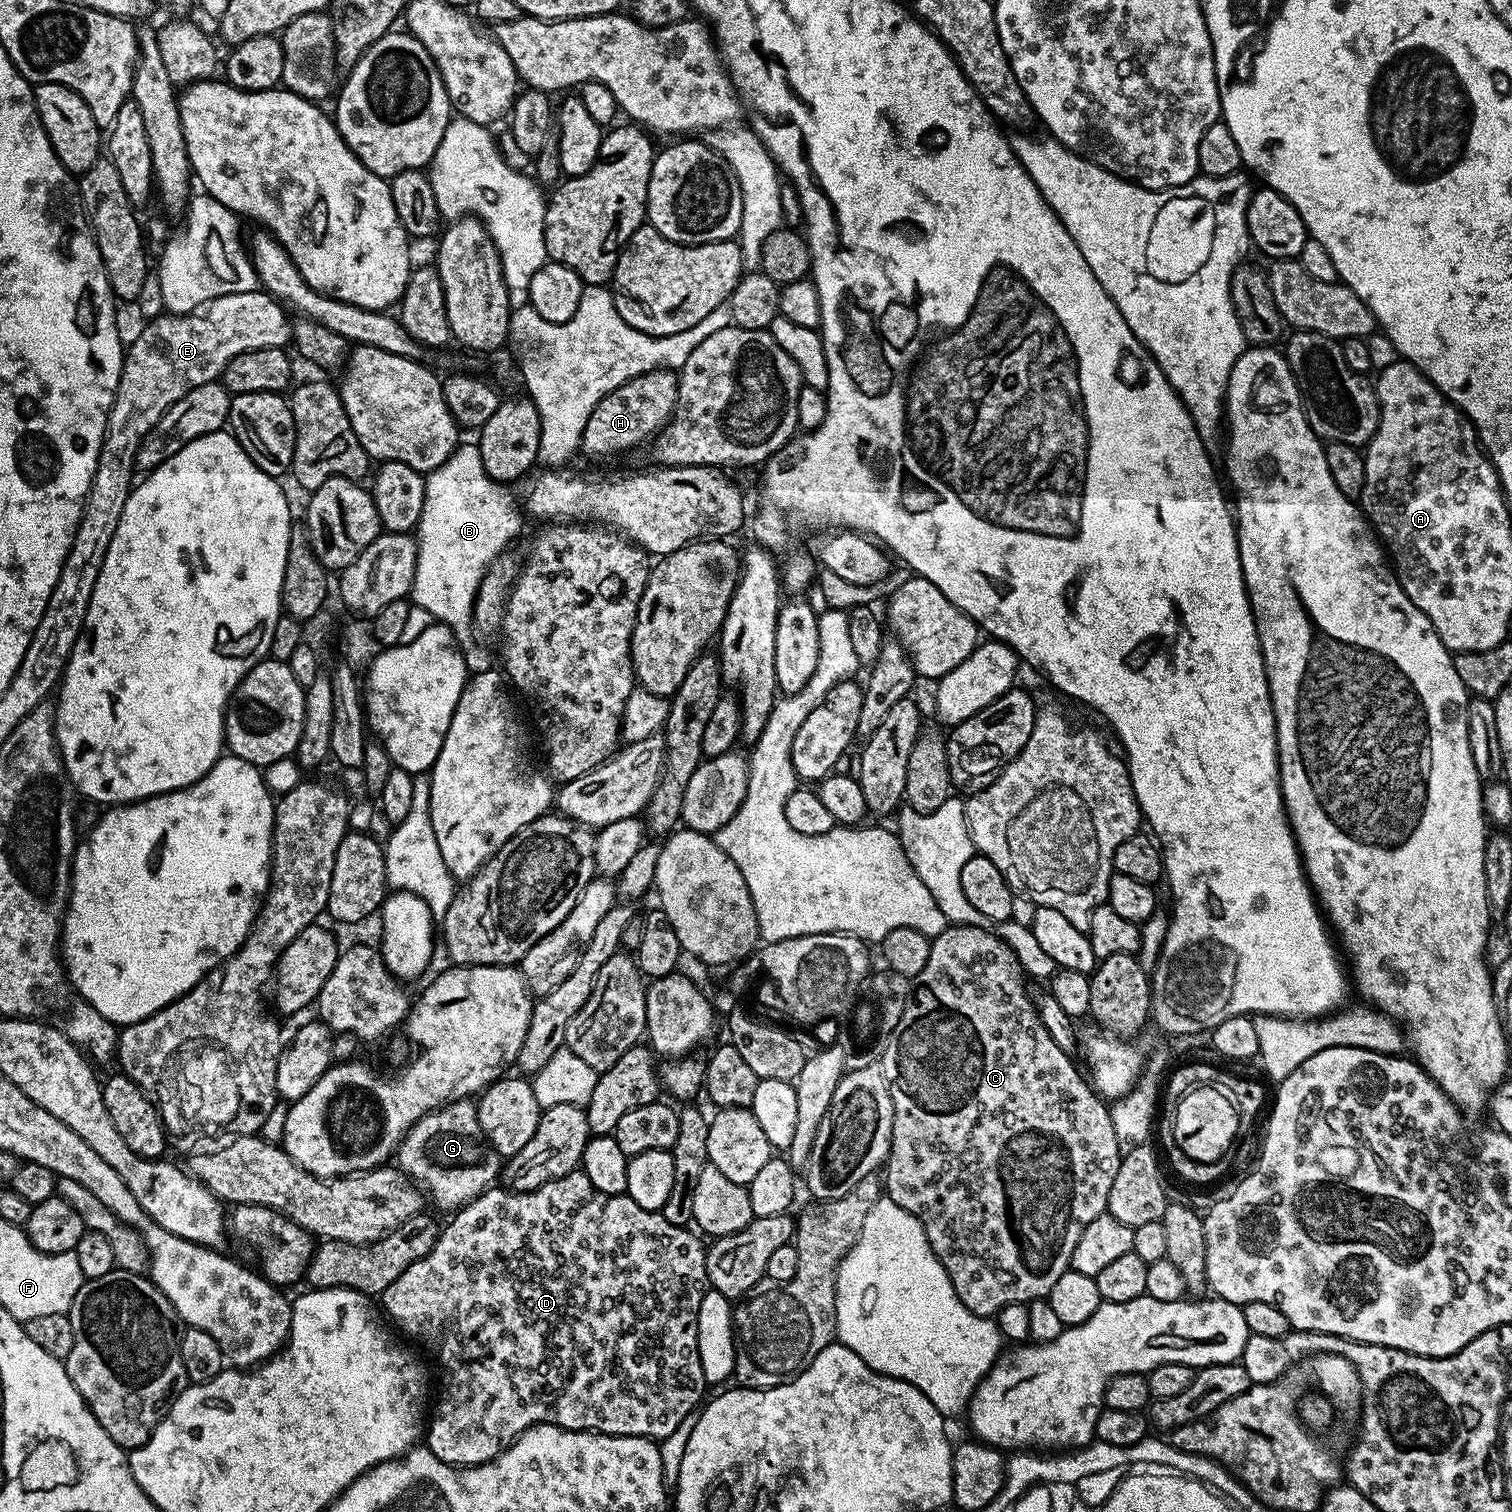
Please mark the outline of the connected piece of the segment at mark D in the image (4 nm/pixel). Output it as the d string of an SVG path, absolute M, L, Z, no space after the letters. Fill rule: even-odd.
M583 1170L546 1182L529 1192L514 1192L503 1186L487 1188L449 1220L452 1221L441 1227L438 1242L430 1254L394 1278L382 1293L382 1308L390 1320L392 1315L391 1323L397 1329L400 1327L405 1337L413 1336L418 1343L425 1344L444 1371L440 1401L432 1412L432 1421L426 1424L426 1446L438 1459L457 1466L485 1464L503 1454L516 1437L536 1424L553 1424L575 1432L605 1432L611 1436L665 1438L674 1434L683 1419L697 1411L706 1390L698 1354L698 1310L710 1285L704 1257L706 1248L703 1243L700 1245L701 1237L695 1231L666 1222L663 1211L642 1210L627 1194L602 1194Z

